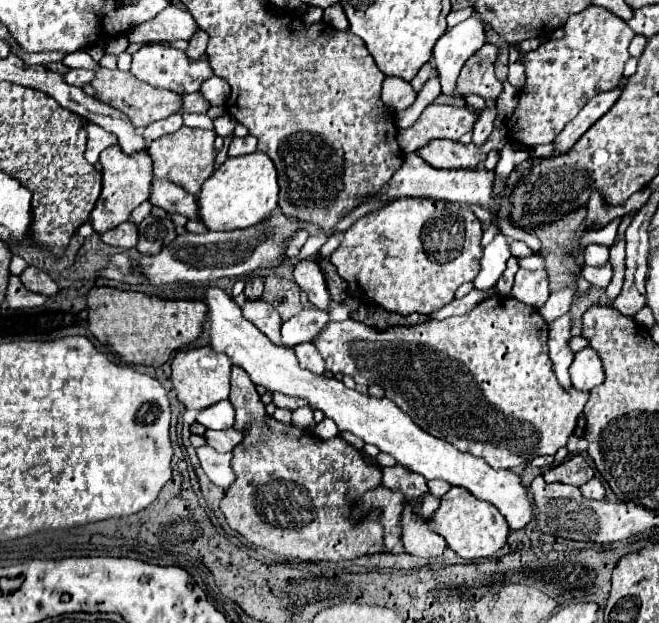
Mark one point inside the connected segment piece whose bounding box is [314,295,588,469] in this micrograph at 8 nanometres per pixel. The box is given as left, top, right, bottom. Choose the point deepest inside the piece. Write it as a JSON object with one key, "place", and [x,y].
{"place":[483,381]}

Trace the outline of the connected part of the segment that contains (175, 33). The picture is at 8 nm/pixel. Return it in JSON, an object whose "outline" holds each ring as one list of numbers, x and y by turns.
{"outline":[[168,5,154,19,140,23,132,33,128,33,130,43,148,43,148,41,178,41,190,39,198,29,196,21,186,9]]}

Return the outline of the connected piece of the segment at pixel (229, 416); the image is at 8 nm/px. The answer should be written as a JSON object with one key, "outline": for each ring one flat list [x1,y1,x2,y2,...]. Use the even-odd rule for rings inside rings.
{"outline":[[228,399,198,411,198,423,202,423,206,429,228,429,232,427,232,421,234,421,234,407]]}

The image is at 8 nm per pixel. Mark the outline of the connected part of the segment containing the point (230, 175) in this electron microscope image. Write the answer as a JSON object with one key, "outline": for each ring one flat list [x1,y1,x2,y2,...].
{"outline":[[254,151,240,157,228,157,204,181,198,195,200,219,210,231,232,231,256,225,272,215,278,207,278,175,270,157]]}

